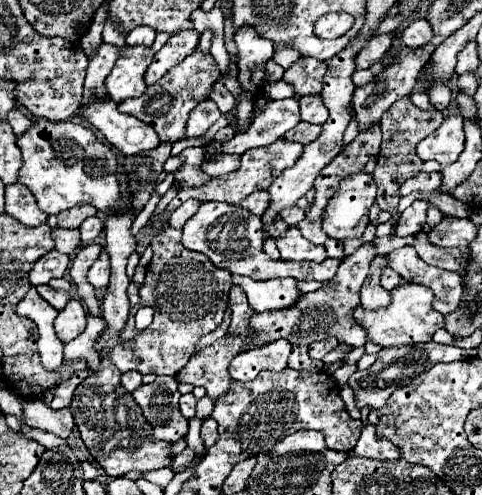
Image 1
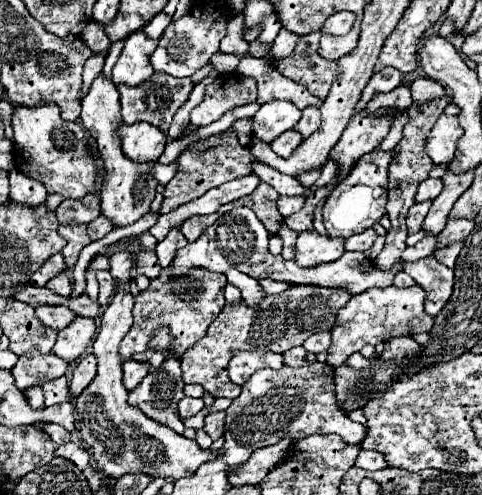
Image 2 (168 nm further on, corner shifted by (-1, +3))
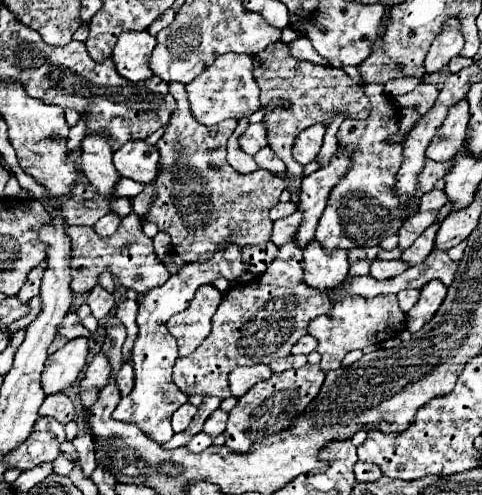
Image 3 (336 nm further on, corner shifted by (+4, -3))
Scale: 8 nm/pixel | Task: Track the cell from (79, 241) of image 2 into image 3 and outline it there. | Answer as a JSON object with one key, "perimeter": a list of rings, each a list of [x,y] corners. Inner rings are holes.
{"perimeter":[[[134,212],[122,218],[122,224],[116,234],[100,238],[92,228],[86,226],[68,226],[68,236],[72,240],[72,292],[84,294],[98,284],[98,276],[110,272],[120,280],[124,288],[132,288],[138,294],[146,294],[150,288],[164,284],[170,278],[170,272],[154,254],[152,240],[142,232],[142,220]]]}

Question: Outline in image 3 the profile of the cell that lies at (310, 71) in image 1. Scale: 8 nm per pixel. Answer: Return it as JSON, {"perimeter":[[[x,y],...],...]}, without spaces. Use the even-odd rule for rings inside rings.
{"perimeter":[[[282,40],[276,42],[274,46],[268,46],[252,60],[254,60],[254,80],[260,86],[260,108],[266,108],[264,124],[268,126],[268,146],[286,164],[288,176],[302,178],[304,166],[300,166],[292,158],[294,140],[302,130],[314,126],[314,122],[322,122],[324,126],[328,126],[332,116],[336,114],[356,120],[368,118],[370,114],[370,102],[360,82],[354,82],[342,68],[316,66],[312,62],[296,60],[294,56],[290,56],[290,48]],[[276,100],[288,100],[290,106],[288,108],[278,106],[274,104]]]}

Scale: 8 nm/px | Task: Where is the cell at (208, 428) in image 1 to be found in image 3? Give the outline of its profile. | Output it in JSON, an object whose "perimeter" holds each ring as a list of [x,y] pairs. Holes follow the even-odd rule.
{"perimeter":[[[214,410],[210,416],[208,416],[208,420],[206,420],[206,424],[204,424],[204,432],[208,434],[208,436],[212,436],[212,438],[216,438],[218,434],[222,434],[224,430],[226,430],[226,422],[228,422],[228,412],[224,412],[224,410]]]}

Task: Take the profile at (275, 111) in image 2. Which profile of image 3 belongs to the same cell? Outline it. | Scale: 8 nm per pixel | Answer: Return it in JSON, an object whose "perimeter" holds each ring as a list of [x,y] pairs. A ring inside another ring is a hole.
{"perimeter":[[[264,122],[250,124],[250,126],[244,130],[244,134],[240,134],[238,144],[240,144],[240,148],[242,148],[246,154],[254,156],[260,148],[264,148],[264,146],[268,144],[268,138],[266,138],[266,124],[264,124]]]}

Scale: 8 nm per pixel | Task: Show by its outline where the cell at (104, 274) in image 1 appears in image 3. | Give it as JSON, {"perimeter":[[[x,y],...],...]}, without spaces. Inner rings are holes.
{"perimeter":[[[96,286],[90,294],[88,294],[88,306],[92,308],[92,314],[98,318],[98,320],[104,320],[112,308],[114,308],[116,300],[110,292],[106,292],[102,286]]]}

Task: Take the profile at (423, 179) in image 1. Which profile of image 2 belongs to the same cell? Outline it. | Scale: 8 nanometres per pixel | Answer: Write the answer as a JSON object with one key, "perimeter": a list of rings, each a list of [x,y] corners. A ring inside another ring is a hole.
{"perimeter":[[[429,178],[429,180],[423,180],[417,188],[417,202],[423,202],[423,200],[433,200],[439,196],[439,192],[443,190],[443,182],[439,178]]]}

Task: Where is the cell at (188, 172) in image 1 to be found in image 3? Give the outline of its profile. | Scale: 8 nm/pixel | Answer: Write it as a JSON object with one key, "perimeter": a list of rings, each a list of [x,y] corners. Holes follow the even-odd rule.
{"perimeter":[[[170,82],[168,90],[176,98],[176,110],[172,112],[172,118],[156,144],[160,152],[160,176],[154,184],[154,200],[144,218],[156,224],[158,230],[170,234],[174,252],[184,262],[208,260],[216,250],[224,250],[228,244],[266,244],[272,234],[272,220],[268,216],[268,210],[278,202],[278,196],[286,188],[284,180],[270,174],[268,170],[256,170],[254,174],[238,174],[236,170],[232,170],[232,166],[226,162],[226,142],[236,130],[238,122],[224,120],[216,126],[204,126],[192,116],[184,84]]]}

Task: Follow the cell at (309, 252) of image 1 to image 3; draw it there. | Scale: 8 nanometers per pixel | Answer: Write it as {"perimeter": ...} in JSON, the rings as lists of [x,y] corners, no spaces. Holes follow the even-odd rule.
{"perimeter":[[[316,240],[304,248],[304,282],[318,290],[338,286],[350,270],[348,250],[326,252]]]}

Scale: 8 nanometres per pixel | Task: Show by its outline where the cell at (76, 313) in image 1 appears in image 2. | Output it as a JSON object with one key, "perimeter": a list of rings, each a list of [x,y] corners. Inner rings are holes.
{"perimeter":[[[75,316],[73,324],[59,330],[57,342],[53,346],[53,354],[61,356],[67,362],[73,362],[87,350],[87,346],[93,340],[93,334],[95,334],[95,322],[85,316],[83,318]]]}

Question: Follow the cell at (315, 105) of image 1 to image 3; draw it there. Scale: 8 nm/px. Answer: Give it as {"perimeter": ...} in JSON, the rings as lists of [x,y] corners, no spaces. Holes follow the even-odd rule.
{"perimeter":[[[316,124],[316,126],[306,128],[306,130],[296,138],[296,144],[294,144],[294,148],[292,148],[294,160],[300,162],[302,166],[310,164],[310,162],[318,156],[320,148],[322,148],[324,132],[326,132],[326,128],[324,128],[322,124]]]}

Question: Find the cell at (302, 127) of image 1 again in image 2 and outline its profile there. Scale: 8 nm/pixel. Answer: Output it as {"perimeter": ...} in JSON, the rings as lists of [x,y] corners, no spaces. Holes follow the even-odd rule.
{"perimeter":[[[289,130],[289,132],[283,132],[277,140],[273,140],[271,148],[273,148],[275,154],[287,158],[301,142],[303,142],[303,136],[297,130]]]}

